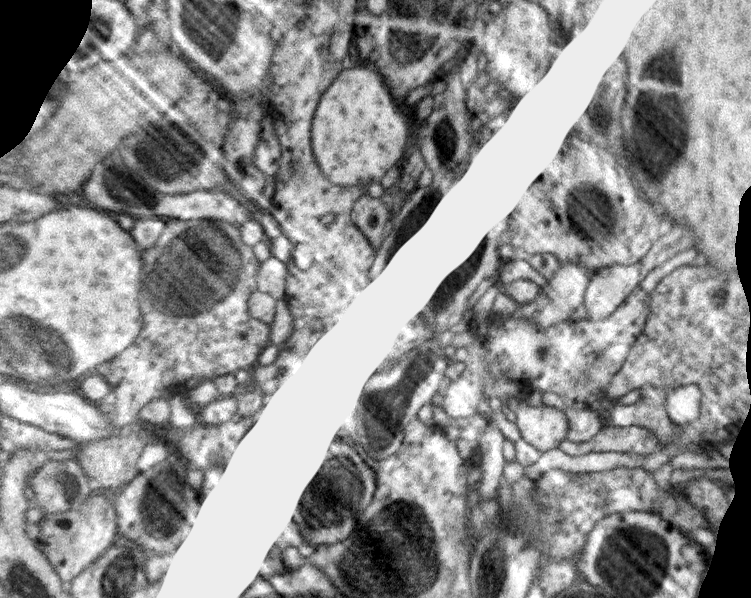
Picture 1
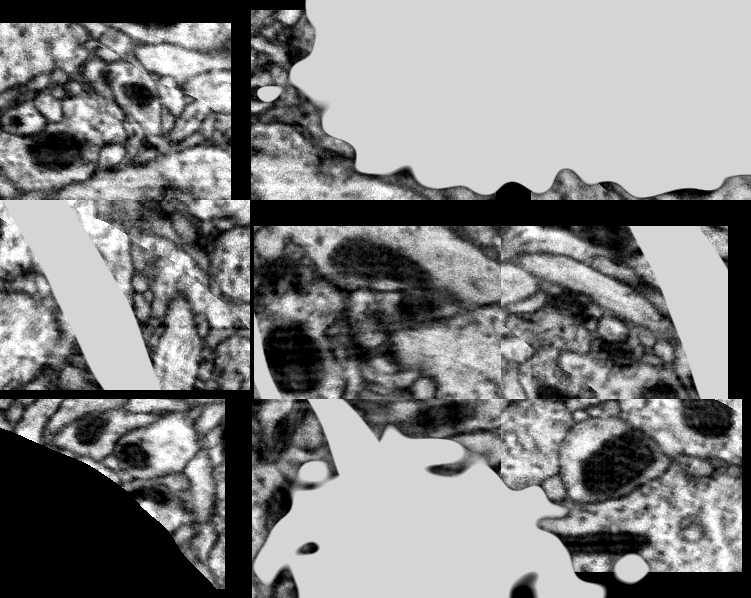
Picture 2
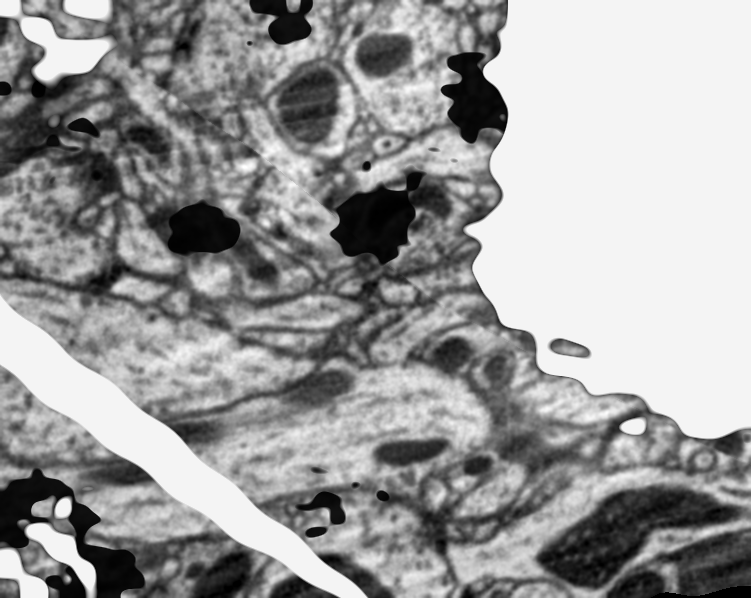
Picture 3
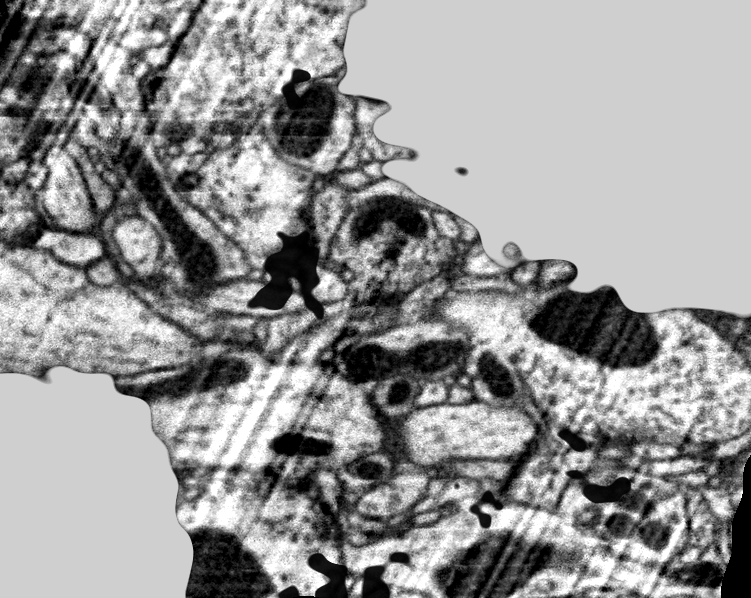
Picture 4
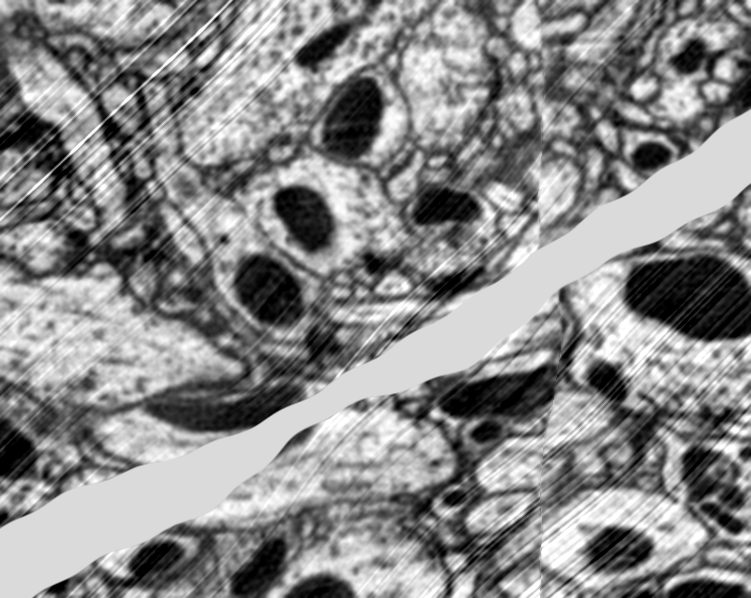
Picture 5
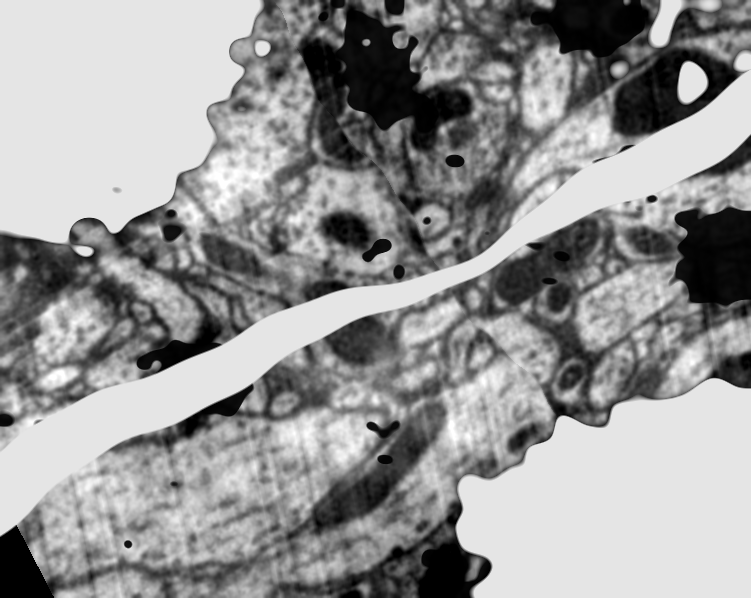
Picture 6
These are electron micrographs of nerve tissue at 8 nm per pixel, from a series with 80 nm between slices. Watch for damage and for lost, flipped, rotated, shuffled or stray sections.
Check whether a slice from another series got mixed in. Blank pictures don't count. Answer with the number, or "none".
1

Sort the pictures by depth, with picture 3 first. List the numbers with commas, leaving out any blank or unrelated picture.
3, 4, 6, 5, 2

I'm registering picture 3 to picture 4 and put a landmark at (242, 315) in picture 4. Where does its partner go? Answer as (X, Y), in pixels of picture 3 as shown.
(322, 329)

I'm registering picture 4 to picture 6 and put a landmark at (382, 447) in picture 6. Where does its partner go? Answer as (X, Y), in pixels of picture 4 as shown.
(165, 369)

